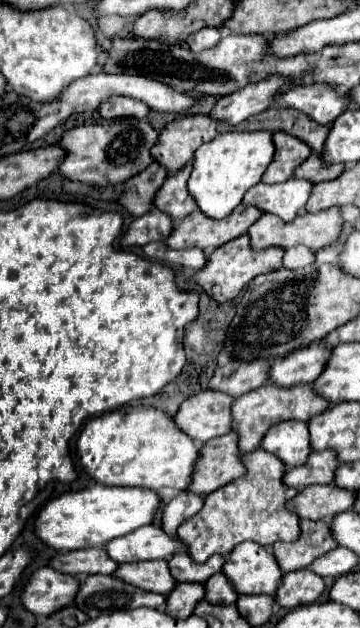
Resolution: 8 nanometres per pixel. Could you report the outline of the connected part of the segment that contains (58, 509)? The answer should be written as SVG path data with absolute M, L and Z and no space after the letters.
M93 485L83 491L67 491L51 499L35 521L41 541L57 551L75 551L85 547L105 547L111 539L123 537L143 525L149 525L161 507L161 495L143 487L107 487Z

